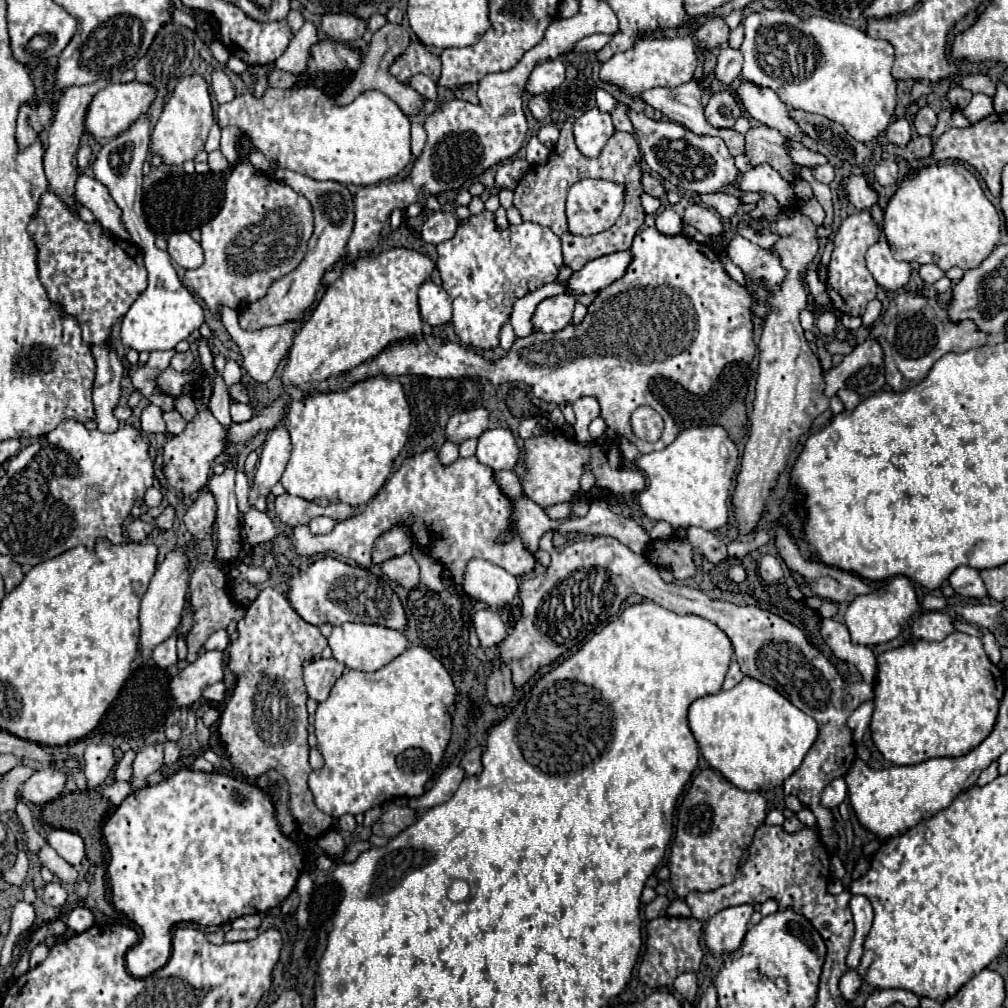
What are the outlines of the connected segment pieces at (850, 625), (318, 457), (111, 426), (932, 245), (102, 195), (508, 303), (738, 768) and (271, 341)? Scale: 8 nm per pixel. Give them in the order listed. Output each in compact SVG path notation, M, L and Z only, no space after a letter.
M896 576L880 590L854 598L850 602L850 606L846 608L844 624L846 624L854 644L876 646L876 644L884 644L884 642L894 640L900 634L902 626L912 618L916 608L918 608L918 600L916 600L914 588L910 586L910 580L904 576Z
M382 374L358 380L346 390L304 394L302 400L292 400L288 406L286 428L292 440L292 450L290 450L286 472L280 482L288 494L306 498L306 500L328 498L330 502L346 502L358 508L370 502L388 480L392 472L392 464L408 440L410 422L412 422L410 406L404 396L402 384Z
M112 338L104 342L104 346L92 346L92 354L96 358L96 380L94 380L94 414L96 426L104 434L112 434L120 428L112 410L118 406L120 398L120 380L124 374L122 362L118 360Z
M934 162L914 170L912 178L904 178L892 194L884 210L884 234L896 260L936 264L942 270L960 266L962 270L976 268L1000 240L1000 218L996 208L986 198L976 176L958 162Z
M80 174L76 182L76 200L92 210L92 214L100 220L100 224L114 232L116 238L128 240L128 232L120 224L120 208L108 194L108 188L92 176Z
M488 210L460 222L454 238L438 244L436 262L442 288L454 302L452 326L460 342L474 350L498 348L500 330L510 322L514 302L554 282L562 266L560 238L540 224L522 222L518 226L500 228L494 212Z
M744 678L732 690L698 698L688 710L690 730L708 764L736 788L762 792L792 776L818 736L816 722L774 688Z
M220 306L220 320L224 324L224 328L228 330L228 334L232 336L232 340L238 344L242 358L244 358L244 372L250 380L258 382L258 384L266 384L270 382L270 378L276 372L276 366L280 362L280 358L288 352L292 338L294 338L294 330L300 326L300 322L294 324L284 324L284 326L272 326L272 328L264 328L264 330L256 330L256 332L246 332L238 326L238 314L236 310L228 308L228 306Z

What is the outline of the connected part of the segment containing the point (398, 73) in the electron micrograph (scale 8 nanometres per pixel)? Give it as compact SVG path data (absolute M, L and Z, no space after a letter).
M412 40L408 44L408 50L404 50L404 54L400 54L400 58L396 58L396 62L392 62L390 74L402 84L408 84L408 80L414 74L426 74L428 78L438 82L440 56L428 52L420 40Z

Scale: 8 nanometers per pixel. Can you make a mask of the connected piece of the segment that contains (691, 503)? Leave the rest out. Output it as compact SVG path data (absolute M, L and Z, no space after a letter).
M688 428L664 450L642 454L634 462L648 478L648 486L638 494L640 508L650 520L668 522L674 536L682 534L690 526L698 526L708 532L718 530L728 522L730 490L738 462L740 454L724 428Z

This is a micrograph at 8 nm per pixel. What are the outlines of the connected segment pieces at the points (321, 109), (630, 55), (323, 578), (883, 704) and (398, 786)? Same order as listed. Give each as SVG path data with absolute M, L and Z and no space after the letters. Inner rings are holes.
M300 86L290 90L268 88L260 100L254 98L254 94L242 94L236 96L234 102L222 104L218 110L218 124L220 128L230 124L238 126L252 138L254 146L268 160L314 180L334 180L346 186L374 186L398 176L412 162L410 118L386 94L378 90L364 92L352 104L338 108L334 104L334 98L312 86Z
M690 34L674 36L674 38L652 38L652 36L640 38L630 50L618 52L608 62L602 64L600 80L624 88L624 92L634 98L640 98L642 90L648 90L654 86L674 88L692 80L698 64L696 50L698 50L696 40Z
M336 558L316 560L312 566L302 570L300 574L290 578L288 600L292 608L310 624L344 624L344 622L360 622L360 624L378 624L392 630L404 632L408 628L408 618L398 594L390 588L390 584L370 570L344 564Z
M948 636L944 642L908 642L878 656L874 714L870 722L872 740L882 756L894 764L920 764L936 756L962 756L976 748L992 732L1004 690L1006 682L1002 672L986 656L980 638Z
M410 646L390 664L370 674L344 670L330 696L318 704L314 716L318 750L324 756L324 766L308 778L308 788L312 790L316 806L332 818L340 818L344 814L362 814L392 798L422 796L450 740L452 718L448 708L454 704L454 696L456 688L450 674L424 646Z

